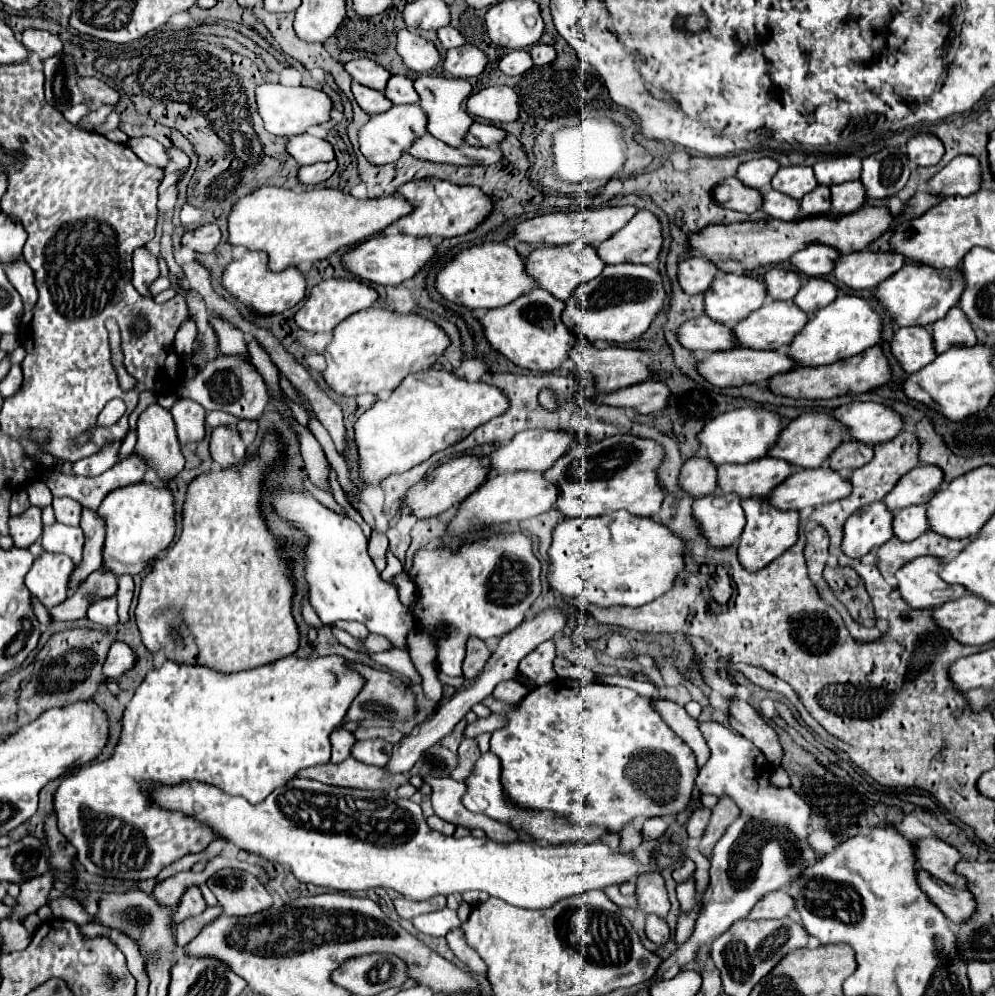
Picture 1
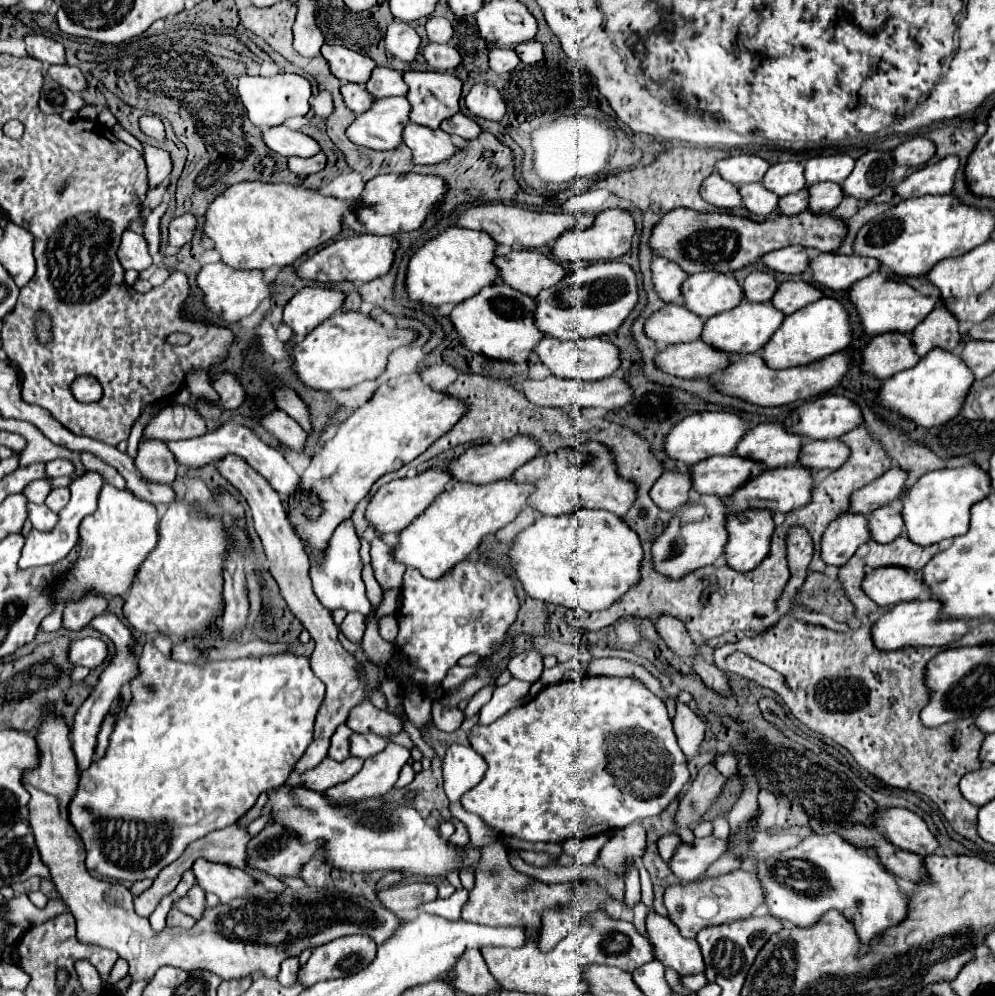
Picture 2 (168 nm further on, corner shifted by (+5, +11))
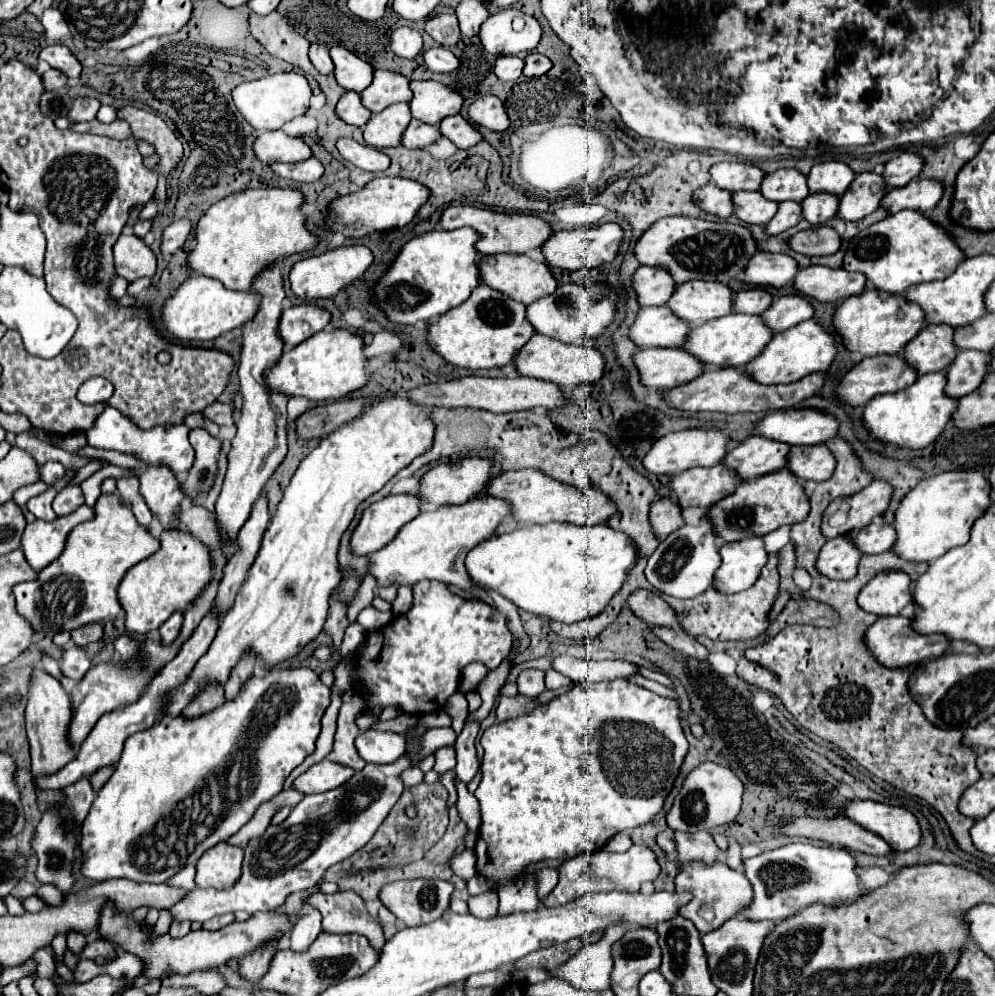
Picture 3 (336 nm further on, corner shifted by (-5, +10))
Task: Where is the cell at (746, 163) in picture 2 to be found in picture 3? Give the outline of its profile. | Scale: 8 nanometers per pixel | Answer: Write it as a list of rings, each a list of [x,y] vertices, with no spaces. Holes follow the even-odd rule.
[[[724,161],[714,165],[710,169],[710,175],[712,175],[710,181],[714,185],[736,193],[736,191],[758,191],[766,173],[750,163]]]

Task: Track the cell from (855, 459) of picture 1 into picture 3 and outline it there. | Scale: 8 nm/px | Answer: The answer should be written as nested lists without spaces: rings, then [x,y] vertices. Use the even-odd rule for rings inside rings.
[[[826,445],[792,447],[788,453],[788,469],[802,481],[826,481],[834,475],[836,457],[828,451]]]

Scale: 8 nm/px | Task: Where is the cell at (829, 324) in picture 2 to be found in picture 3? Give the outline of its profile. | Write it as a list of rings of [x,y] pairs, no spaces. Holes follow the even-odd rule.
[[[812,317],[812,319],[802,321],[802,323],[786,329],[786,331],[774,333],[772,341],[766,345],[762,355],[758,355],[756,359],[752,359],[746,365],[746,371],[756,381],[760,381],[764,385],[794,383],[794,381],[806,377],[806,375],[810,375],[810,373],[826,371],[830,367],[830,363],[834,361],[836,353],[838,353],[838,349],[836,349],[836,343],[834,343],[834,333]]]

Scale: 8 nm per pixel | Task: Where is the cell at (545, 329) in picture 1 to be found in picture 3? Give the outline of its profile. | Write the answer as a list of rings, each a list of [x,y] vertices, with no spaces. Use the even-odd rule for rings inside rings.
[[[478,285],[470,299],[430,325],[428,341],[436,353],[458,367],[492,369],[514,363],[520,347],[534,335],[532,323],[526,319],[526,305],[494,291],[488,285]]]

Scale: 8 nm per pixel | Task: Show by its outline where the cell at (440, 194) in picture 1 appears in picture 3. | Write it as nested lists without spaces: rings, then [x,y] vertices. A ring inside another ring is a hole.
[[[376,177],[366,187],[338,197],[332,203],[332,219],[328,221],[332,231],[344,233],[346,237],[364,237],[370,233],[382,233],[390,229],[398,229],[408,225],[420,211],[420,207],[428,201],[430,189],[418,181],[410,181],[404,177]]]

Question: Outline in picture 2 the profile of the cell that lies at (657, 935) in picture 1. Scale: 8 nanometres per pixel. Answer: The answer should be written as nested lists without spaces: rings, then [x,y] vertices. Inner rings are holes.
[[[650,912],[646,918],[646,932],[654,946],[654,958],[660,960],[664,968],[672,968],[680,976],[704,972],[704,960],[698,942],[684,938],[678,926],[666,916]]]

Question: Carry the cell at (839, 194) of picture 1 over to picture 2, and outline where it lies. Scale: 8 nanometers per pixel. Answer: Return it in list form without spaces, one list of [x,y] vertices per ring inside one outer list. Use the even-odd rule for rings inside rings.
[[[818,182],[816,186],[808,186],[808,194],[810,194],[808,210],[812,214],[828,214],[844,198],[840,184],[834,182]]]

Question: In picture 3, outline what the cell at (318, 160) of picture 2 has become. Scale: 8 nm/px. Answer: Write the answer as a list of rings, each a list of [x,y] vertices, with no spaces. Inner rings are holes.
[[[310,157],[300,163],[274,163],[272,167],[278,175],[292,179],[292,181],[302,181],[302,183],[318,181],[324,173],[324,165],[316,157]]]

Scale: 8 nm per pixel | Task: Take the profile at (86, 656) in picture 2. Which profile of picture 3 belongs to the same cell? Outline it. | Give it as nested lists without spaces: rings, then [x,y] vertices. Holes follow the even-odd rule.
[[[70,643],[64,651],[64,663],[62,663],[64,675],[70,677],[70,679],[80,681],[86,675],[88,669],[90,669],[90,659],[88,659],[86,651],[82,647]]]

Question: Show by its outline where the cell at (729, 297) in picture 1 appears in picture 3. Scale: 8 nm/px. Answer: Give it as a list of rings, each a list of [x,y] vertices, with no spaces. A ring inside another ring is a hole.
[[[690,281],[676,287],[668,305],[674,315],[692,325],[702,325],[732,313],[734,291],[718,281]]]

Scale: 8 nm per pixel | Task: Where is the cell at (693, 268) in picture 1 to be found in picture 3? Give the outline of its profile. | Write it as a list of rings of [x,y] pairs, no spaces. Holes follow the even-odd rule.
[[[642,265],[632,277],[640,305],[666,305],[676,289],[676,281],[666,267]]]

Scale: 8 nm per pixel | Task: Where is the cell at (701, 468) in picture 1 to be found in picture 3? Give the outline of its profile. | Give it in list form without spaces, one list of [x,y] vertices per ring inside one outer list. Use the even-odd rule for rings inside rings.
[[[662,497],[652,503],[650,509],[650,523],[654,527],[654,533],[662,539],[666,539],[672,531],[684,525],[682,507],[676,503],[674,497]]]

